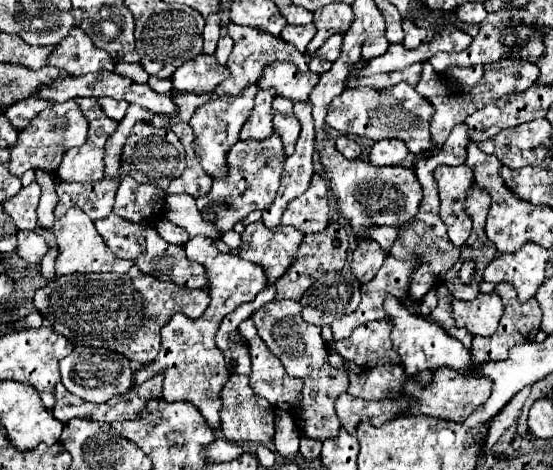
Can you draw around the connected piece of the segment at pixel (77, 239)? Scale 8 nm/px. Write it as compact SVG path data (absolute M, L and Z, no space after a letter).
M71 208L65 216L61 216L59 220L55 220L53 226L53 234L59 246L59 256L55 262L55 270L57 276L65 276L65 274L75 274L75 272L115 272L115 274L125 274L133 262L131 260L119 260L117 256L113 256L113 252L109 252L109 248L103 244L101 236L97 234L93 220L81 210L81 208Z

